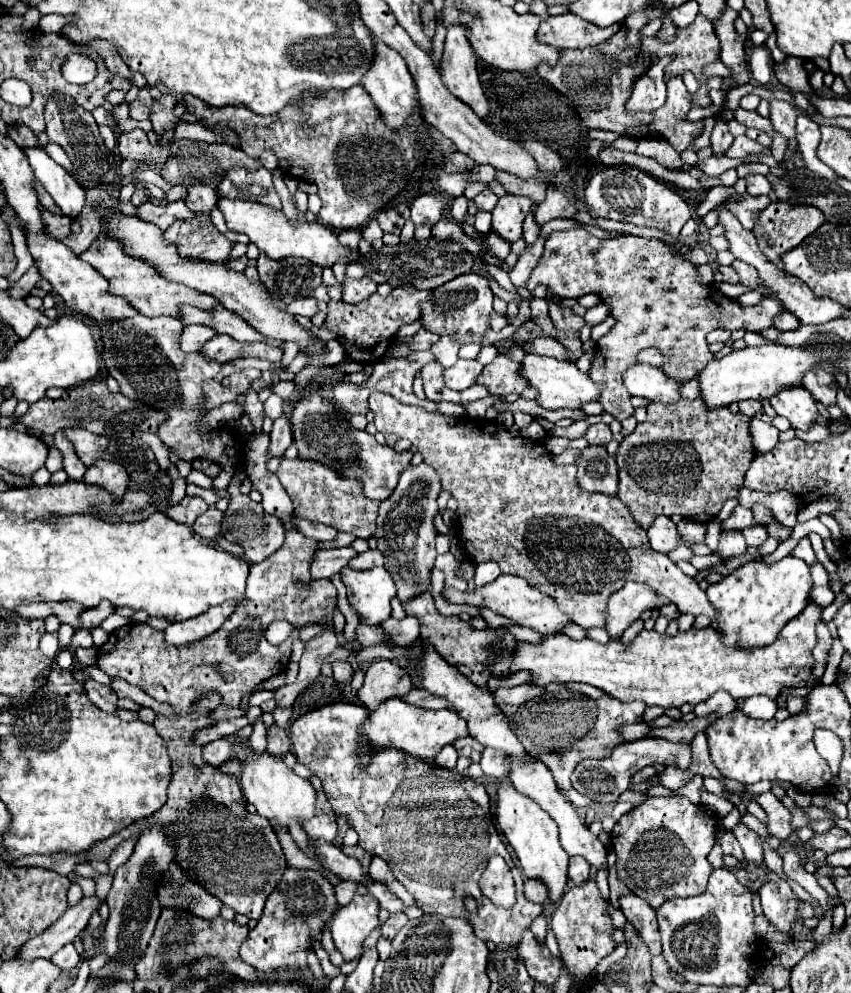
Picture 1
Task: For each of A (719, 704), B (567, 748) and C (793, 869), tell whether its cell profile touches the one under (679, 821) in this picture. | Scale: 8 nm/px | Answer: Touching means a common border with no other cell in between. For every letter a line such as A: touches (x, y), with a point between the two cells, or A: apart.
A: apart
B: apart
C: apart

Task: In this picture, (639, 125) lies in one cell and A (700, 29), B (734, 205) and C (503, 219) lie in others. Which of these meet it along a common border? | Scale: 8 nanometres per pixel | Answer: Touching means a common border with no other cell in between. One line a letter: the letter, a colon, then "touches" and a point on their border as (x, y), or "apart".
A: touches (642, 50)
B: apart
C: apart

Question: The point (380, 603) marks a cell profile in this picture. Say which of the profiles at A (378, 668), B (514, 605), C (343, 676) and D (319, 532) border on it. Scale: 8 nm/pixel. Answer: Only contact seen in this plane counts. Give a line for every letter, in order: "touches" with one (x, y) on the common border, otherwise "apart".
A: apart
B: apart
C: apart
D: apart

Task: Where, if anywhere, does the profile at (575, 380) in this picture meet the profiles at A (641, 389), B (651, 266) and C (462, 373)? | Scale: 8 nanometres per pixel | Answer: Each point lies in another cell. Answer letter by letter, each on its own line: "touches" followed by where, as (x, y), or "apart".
A: apart
B: touches (595, 383)
C: apart

